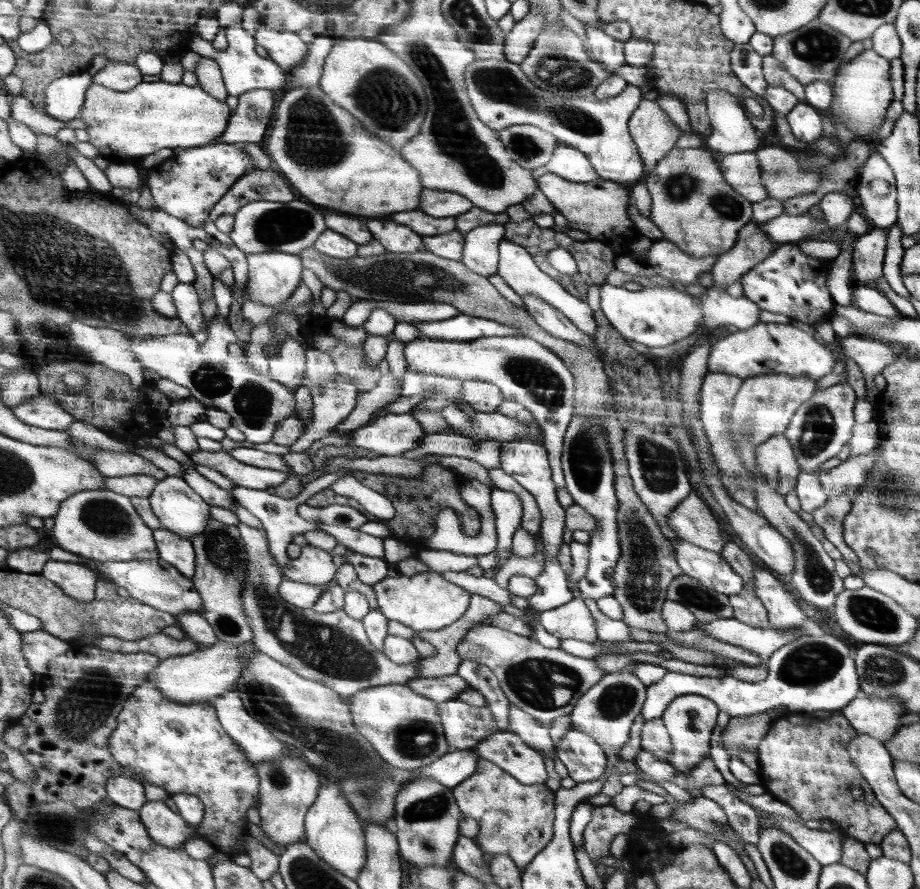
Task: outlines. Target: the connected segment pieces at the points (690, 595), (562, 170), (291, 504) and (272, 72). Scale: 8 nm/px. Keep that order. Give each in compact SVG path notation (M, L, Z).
M684 573L674 577L668 585L667 598L682 603L702 624L731 618L734 614L728 595L706 587Z
M562 143L557 144L550 162L535 171L536 180L544 173L556 174L572 182L599 181L598 172L591 166L588 156L579 148Z
M340 469L332 474L323 474L322 476L310 481L308 484L305 484L304 489L299 492L298 496L296 496L296 498L291 498L290 500L280 498L279 496L268 492L267 489L249 489L240 485L237 485L235 488L234 496L240 505L246 508L246 510L249 510L254 516L256 516L256 518L260 519L263 530L267 534L269 551L274 558L274 562L280 568L280 566L285 566L291 561L289 556L286 555L286 547L292 542L291 540L296 534L304 534L308 530L315 529L319 531L316 521L304 520L304 518L298 516L297 506L305 503L306 500L319 491L328 491L329 486L334 484L339 478L353 473L354 471L351 470Z
M241 24L229 26L225 29L229 38L229 44L226 50L216 49L212 42L201 38L200 35L191 35L188 45L192 51L198 52L198 54L202 54L204 57L212 58L220 64L227 89L232 96L239 97L243 92L256 90L257 88L264 88L271 91L288 89L289 80L286 80L286 73L284 73L283 68L273 60L260 57L256 53L254 50L256 46L254 37L246 33L246 30Z

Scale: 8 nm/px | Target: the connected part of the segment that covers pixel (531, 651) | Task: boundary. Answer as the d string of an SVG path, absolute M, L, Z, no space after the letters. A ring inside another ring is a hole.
M493 625L474 627L466 633L462 642L458 644L457 654L460 660L474 661L487 666L500 682L500 688L510 703L522 707L531 718L549 726L559 716L569 715L573 707L577 706L578 700L592 686L598 684L606 674L612 674L598 669L598 663L593 659L579 658L556 648L544 648L534 638L521 636Z

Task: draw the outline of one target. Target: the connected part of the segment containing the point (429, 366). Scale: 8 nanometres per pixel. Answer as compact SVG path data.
M518 334L516 336L482 337L475 341L442 341L422 338L405 343L403 353L407 370L462 380L476 379L491 382L498 386L506 400L523 403L535 416L535 422L543 430L543 447L547 449L551 477L555 487L565 488L565 476L561 465L563 440L567 434L568 425L571 425L571 419L575 415L576 382L570 367L550 347L536 342L536 339L528 338L527 335Z

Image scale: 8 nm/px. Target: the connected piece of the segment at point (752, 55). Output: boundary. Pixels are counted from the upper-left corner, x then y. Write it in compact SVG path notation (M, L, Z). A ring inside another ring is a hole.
M738 43L730 51L730 64L736 78L758 96L765 97L769 85L763 75L763 56L750 43Z

